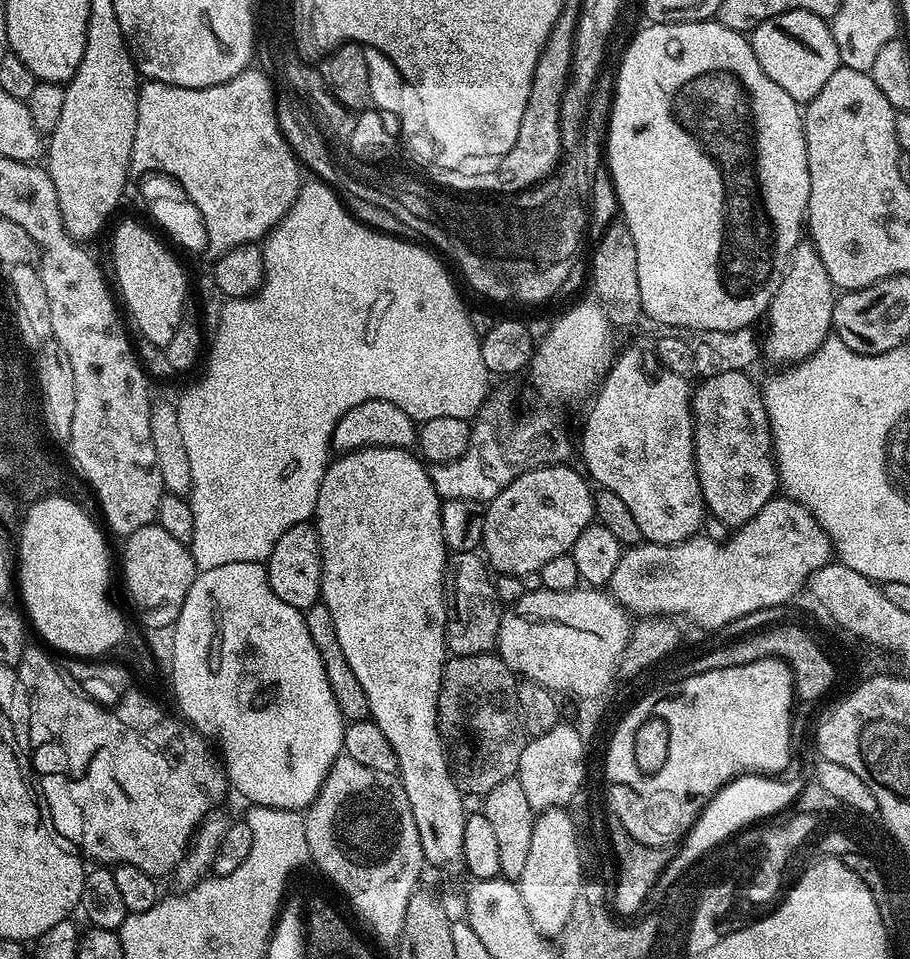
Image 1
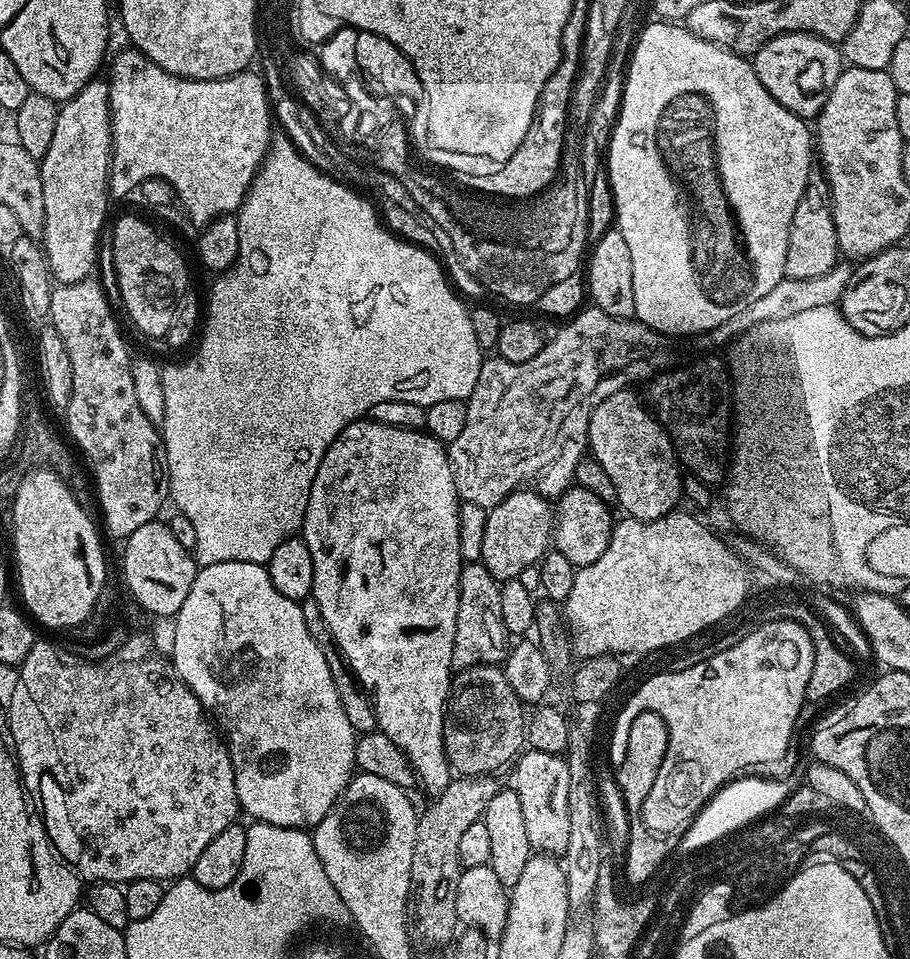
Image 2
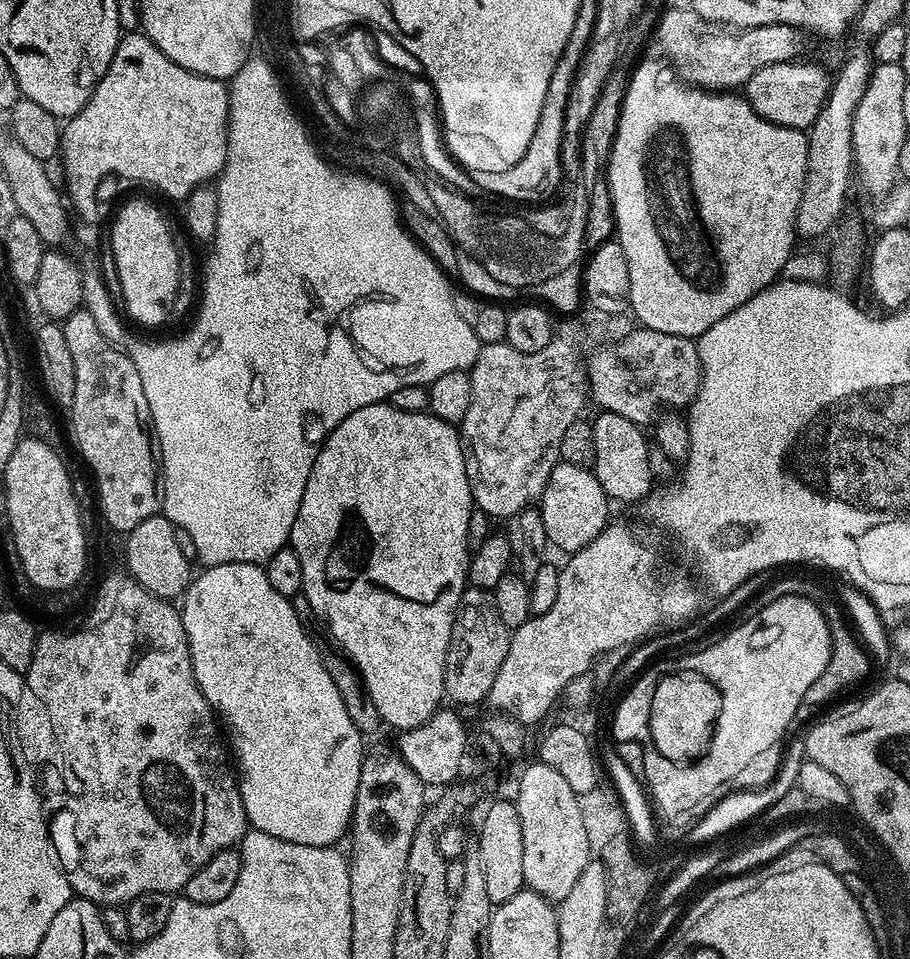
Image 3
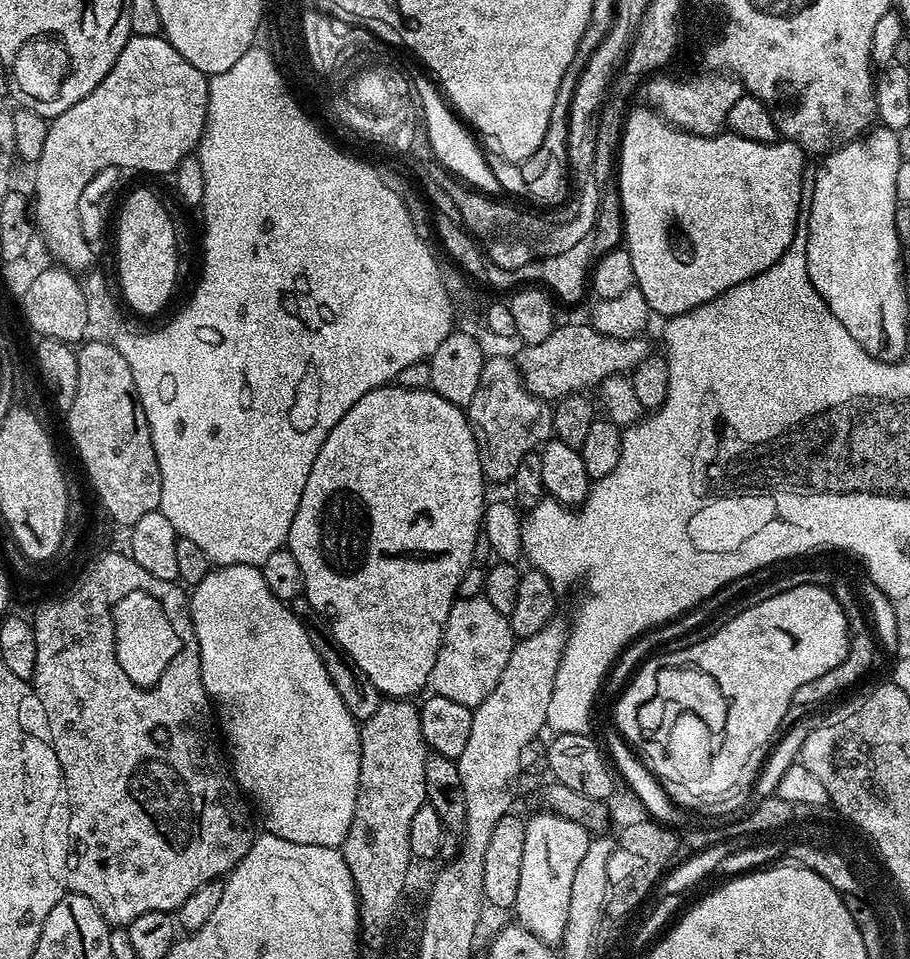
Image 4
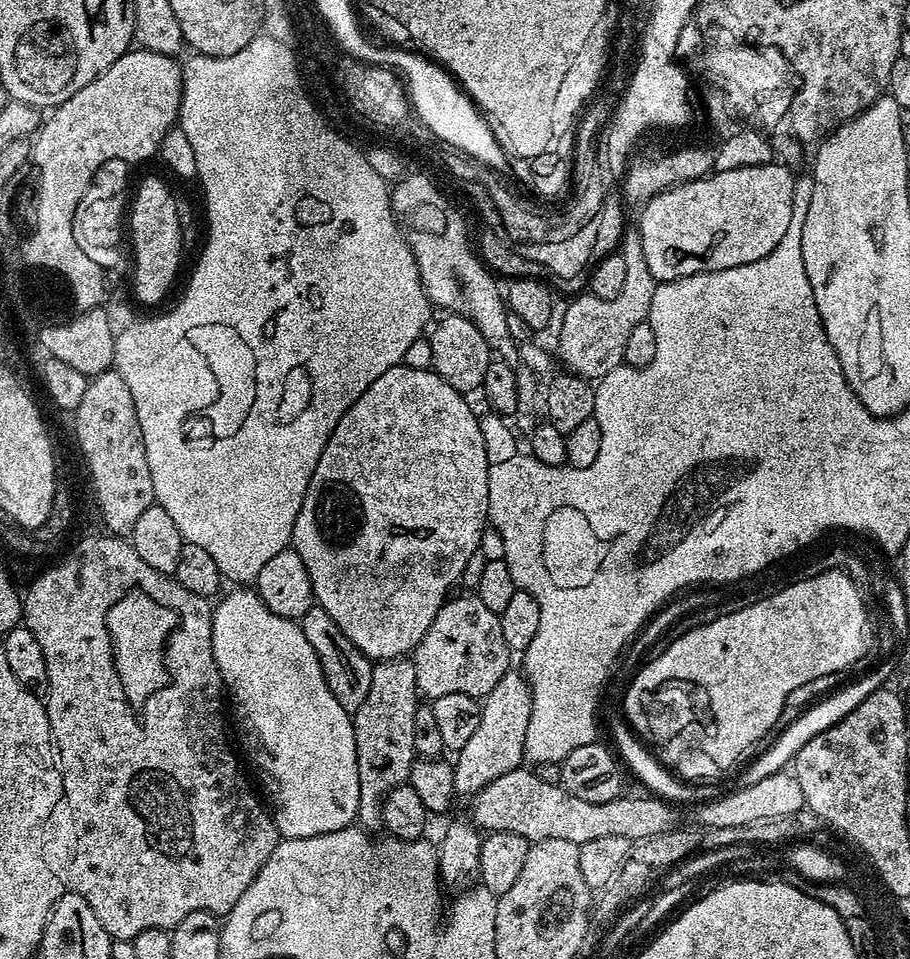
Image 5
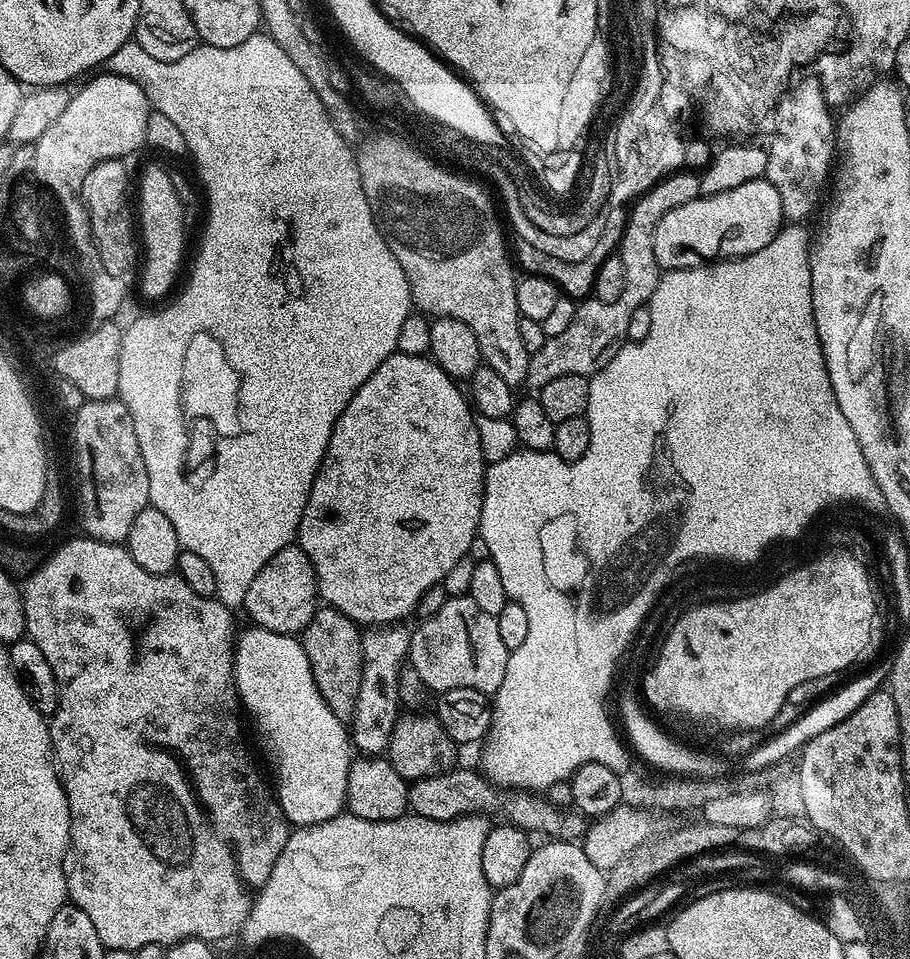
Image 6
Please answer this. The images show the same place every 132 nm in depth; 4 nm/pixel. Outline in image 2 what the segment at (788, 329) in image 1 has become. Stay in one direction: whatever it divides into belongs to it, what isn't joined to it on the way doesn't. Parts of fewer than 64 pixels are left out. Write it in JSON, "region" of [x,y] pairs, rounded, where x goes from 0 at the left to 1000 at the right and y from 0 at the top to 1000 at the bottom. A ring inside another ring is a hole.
{"region":[[[893,177],[888,184],[886,198],[881,198],[881,206],[877,206],[873,227],[868,227],[868,252],[864,252],[862,287],[868,291],[899,290],[918,278],[924,267],[910,190],[904,178]]]}

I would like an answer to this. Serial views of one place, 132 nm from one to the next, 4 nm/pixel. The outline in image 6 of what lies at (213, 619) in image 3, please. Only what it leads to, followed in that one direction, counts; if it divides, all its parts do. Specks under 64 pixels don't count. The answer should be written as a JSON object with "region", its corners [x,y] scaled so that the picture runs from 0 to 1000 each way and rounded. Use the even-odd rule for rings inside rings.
{"region":[[[280,653],[274,656],[274,659],[265,658],[257,672],[259,721],[264,724],[267,741],[277,746],[277,751],[295,779],[295,788],[303,804],[301,825],[308,844],[321,861],[353,859],[365,855],[379,846],[382,833],[382,801],[389,791],[385,783],[384,760],[367,746],[363,736],[358,736],[354,724],[349,724],[349,715],[343,706],[333,670],[325,663],[301,661]]]}

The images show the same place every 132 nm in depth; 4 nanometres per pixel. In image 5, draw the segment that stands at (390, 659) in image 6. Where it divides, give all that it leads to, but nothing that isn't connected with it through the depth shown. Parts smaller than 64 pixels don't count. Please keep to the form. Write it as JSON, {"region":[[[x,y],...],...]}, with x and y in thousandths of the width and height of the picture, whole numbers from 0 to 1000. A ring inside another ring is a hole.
{"region":[[[452,687],[410,691],[407,722],[389,743],[387,760],[393,795],[396,845],[393,855],[401,864],[418,863],[422,857],[422,833],[441,818],[448,816],[453,796],[459,790],[455,778],[455,745],[459,733],[457,704]]]}

